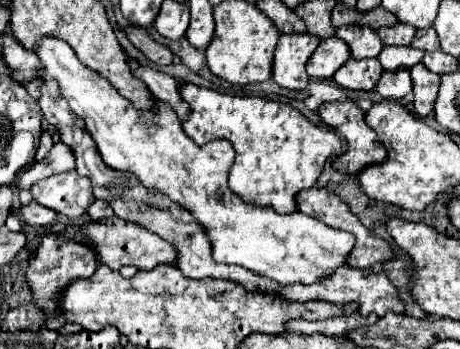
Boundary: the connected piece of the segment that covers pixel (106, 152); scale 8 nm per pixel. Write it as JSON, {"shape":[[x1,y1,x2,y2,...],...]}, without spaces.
{"shape":[[44,38,36,54,44,64,46,78,58,80,60,94,68,100,72,112,86,122,102,160,114,170,132,172,144,188,162,192,188,210,204,228,212,244,214,262,242,266,278,284,314,284,334,274,336,268,346,266,356,242,354,234,324,226,302,212,278,214,268,206,254,206,228,188,230,162,234,162,230,142,214,140,198,146,184,134,180,118,166,102,158,102,158,110,136,110,132,102,126,102,98,72,84,66,74,50,58,38]]}

